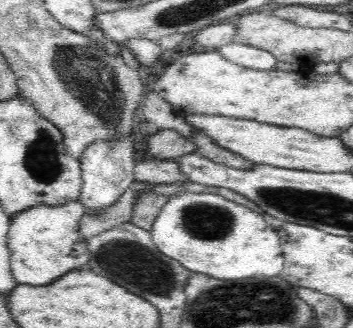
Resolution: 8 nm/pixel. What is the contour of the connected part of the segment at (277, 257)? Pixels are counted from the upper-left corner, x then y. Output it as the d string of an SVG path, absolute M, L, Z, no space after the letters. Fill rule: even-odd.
M184 192L170 196L156 216L151 235L158 250L180 262L191 272L206 274L219 280L240 281L246 278L273 278L279 276L284 268L285 258L280 244L278 231L264 221L264 215L232 202L213 192L196 194Z

